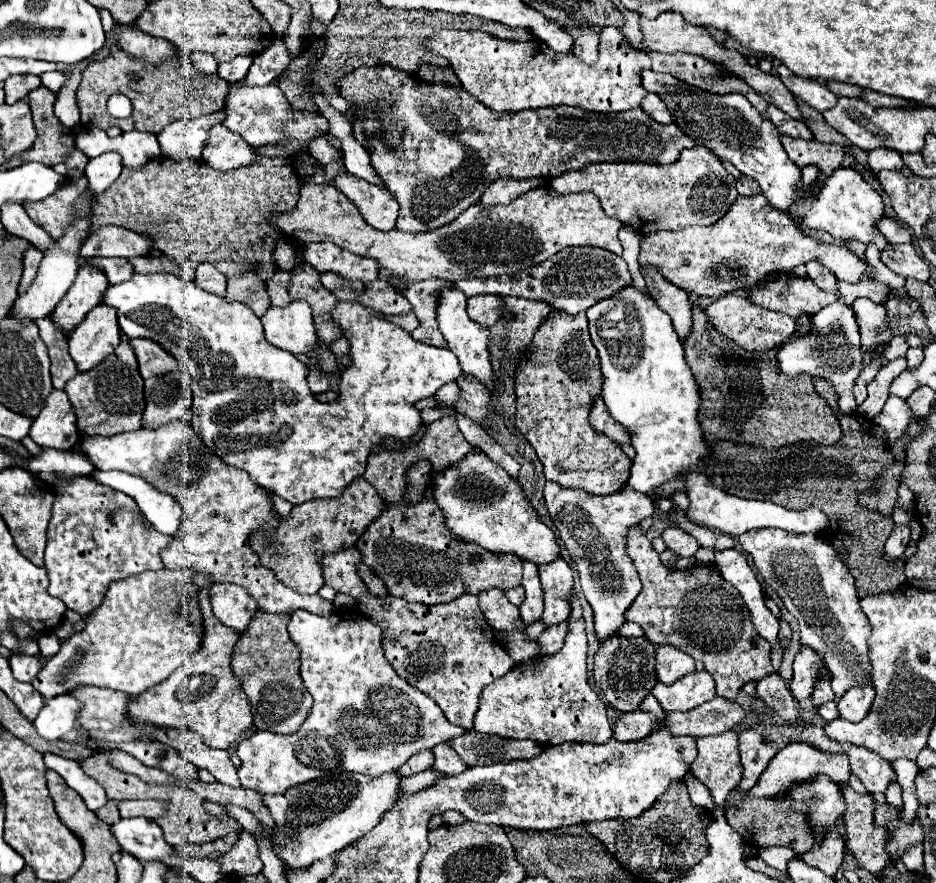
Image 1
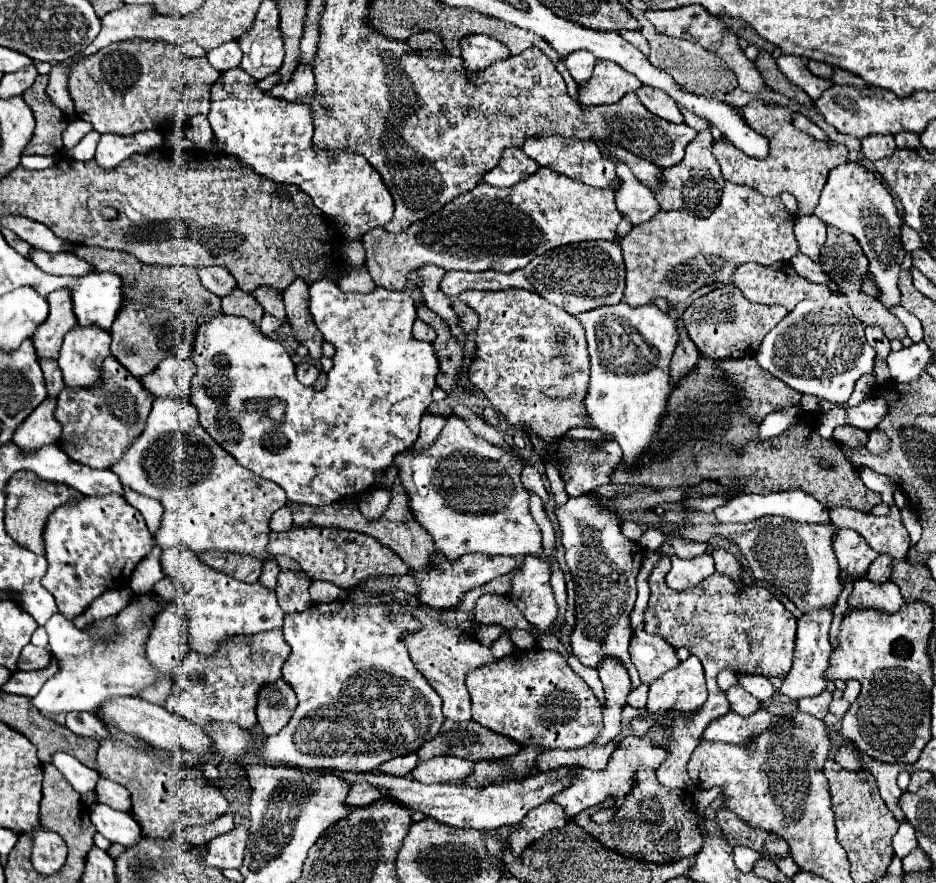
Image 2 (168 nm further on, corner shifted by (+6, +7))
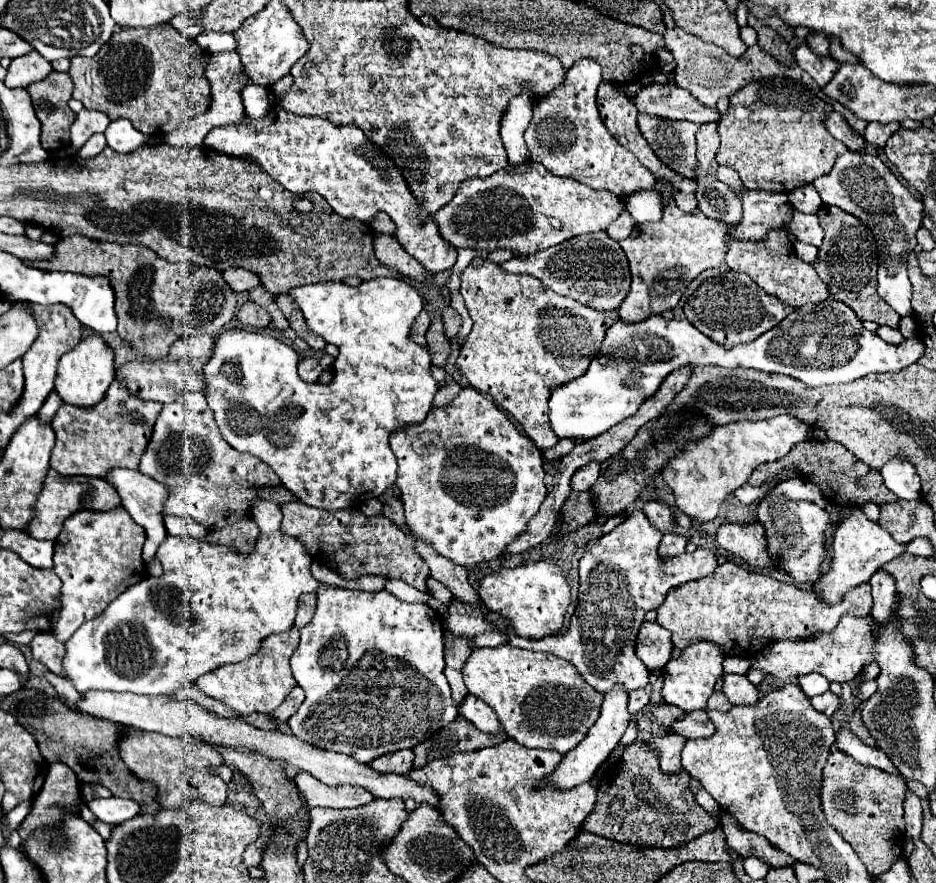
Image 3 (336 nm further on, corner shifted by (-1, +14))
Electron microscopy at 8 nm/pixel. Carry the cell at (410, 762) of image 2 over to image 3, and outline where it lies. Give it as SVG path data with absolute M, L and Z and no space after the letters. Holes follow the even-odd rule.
M399 750L399 752L389 752L375 762L369 762L373 770L377 772L395 772L395 774L407 774L413 768L413 752L411 750Z

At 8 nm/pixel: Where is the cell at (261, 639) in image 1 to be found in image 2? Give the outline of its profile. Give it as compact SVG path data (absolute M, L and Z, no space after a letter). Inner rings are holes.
M282 677L272 685L262 685L258 693L258 725L264 735L276 735L292 717L298 701L294 689Z

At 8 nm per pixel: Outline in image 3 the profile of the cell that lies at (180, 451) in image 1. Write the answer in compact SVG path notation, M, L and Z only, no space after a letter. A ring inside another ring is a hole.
M187 392L177 402L163 406L151 442L141 458L139 472L169 488L167 514L191 516L209 530L219 530L251 514L261 486L279 486L279 478L265 462L251 454L235 452L219 434L213 412L199 392Z

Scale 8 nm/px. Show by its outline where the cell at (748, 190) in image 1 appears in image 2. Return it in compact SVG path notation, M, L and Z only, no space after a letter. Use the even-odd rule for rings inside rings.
M750 101L742 109L742 117L746 123L758 131L760 135L768 137L770 141L770 155L764 161L756 161L742 151L738 151L734 145L730 145L726 139L720 139L714 143L712 153L716 155L722 177L736 185L748 185L754 187L758 193L768 197L778 197L782 191L788 191L798 201L798 215L812 215L816 201L820 197L820 191L828 179L828 171L848 161L848 151L832 141L818 141L808 133L798 131L792 125L792 113L782 107L766 105L762 101Z

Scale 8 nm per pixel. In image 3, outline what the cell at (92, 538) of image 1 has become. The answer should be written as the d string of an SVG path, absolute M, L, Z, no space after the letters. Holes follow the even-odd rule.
M123 508L109 512L83 510L65 520L53 556L55 572L63 580L63 608L53 628L57 640L67 642L83 622L99 616L121 592L149 576L141 558L143 544L145 530Z

